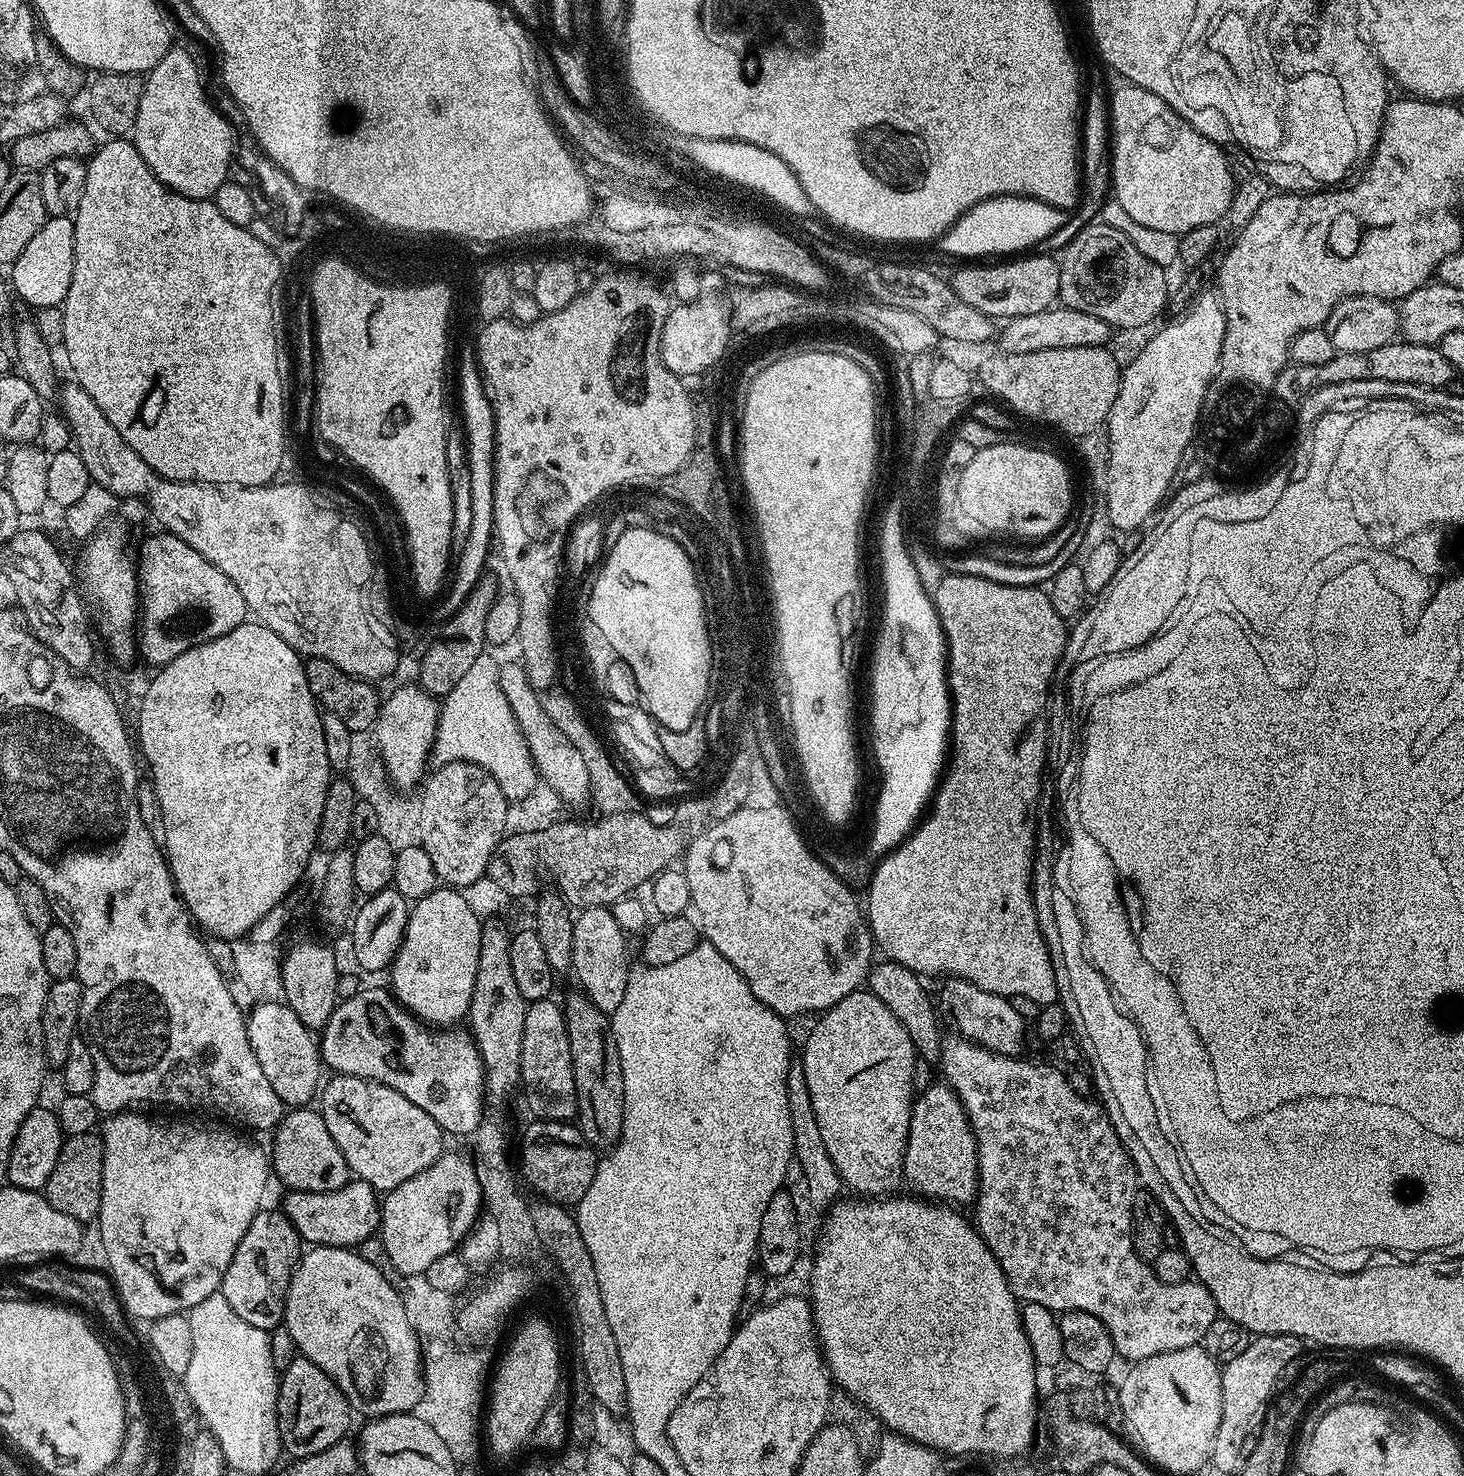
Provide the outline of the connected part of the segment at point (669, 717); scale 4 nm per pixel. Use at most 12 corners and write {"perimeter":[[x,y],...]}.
{"perimeter":[[627,528],[590,618],[636,671],[659,727],[683,731],[711,682],[694,566]]}

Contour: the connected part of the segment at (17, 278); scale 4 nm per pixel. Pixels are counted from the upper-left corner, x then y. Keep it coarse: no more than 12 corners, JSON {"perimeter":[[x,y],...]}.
{"perimeter":[[49,216],[10,265],[32,310],[63,305],[74,274],[72,216]]}

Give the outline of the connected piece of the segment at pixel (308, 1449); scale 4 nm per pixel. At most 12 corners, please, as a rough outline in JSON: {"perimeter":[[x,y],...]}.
{"perimeter":[[297,1355],[276,1390],[289,1457],[318,1454],[349,1435],[348,1399]]}

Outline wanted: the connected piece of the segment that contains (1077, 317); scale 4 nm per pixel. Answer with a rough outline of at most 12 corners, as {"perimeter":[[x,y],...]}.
{"perimeter":[[1063,306],[1013,316],[998,332],[1006,354],[1103,348],[1112,325]]}

